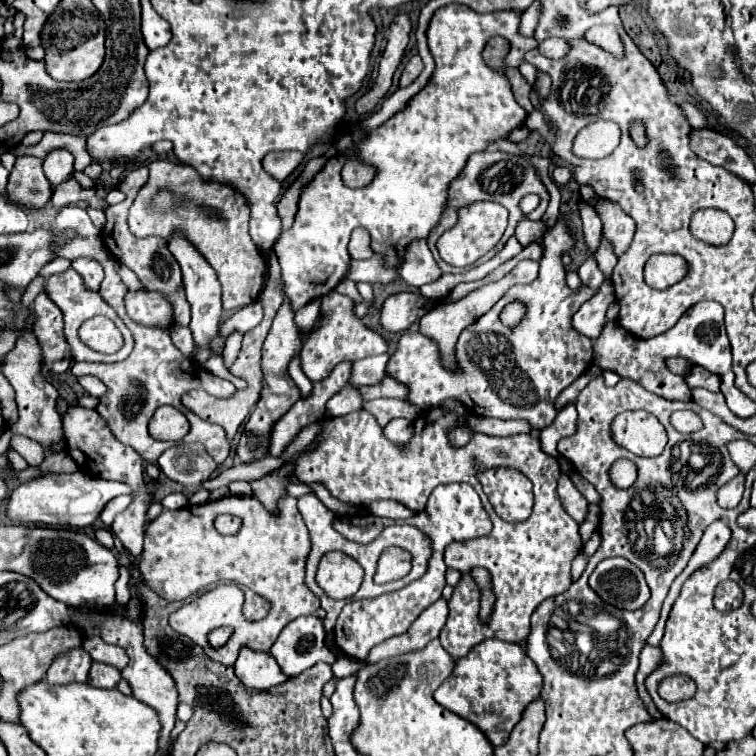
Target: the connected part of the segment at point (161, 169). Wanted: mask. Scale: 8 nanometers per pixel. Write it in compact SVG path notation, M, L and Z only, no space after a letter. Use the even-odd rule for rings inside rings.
M154 160L150 162L150 178L146 186L138 192L138 198L130 208L128 226L130 226L130 232L138 238L146 238L150 234L168 238L176 230L184 232L186 238L202 252L202 256L216 270L216 276L222 284L224 310L232 312L256 302L266 284L266 272L268 272L266 258L262 256L260 248L252 242L248 234L248 220L250 220L250 208L246 204L246 198L240 192L234 192L230 186L224 186L218 182L204 182L190 166L172 164L166 160ZM158 190L172 190L172 194L182 194L182 204L186 208L180 206L170 214L150 212L150 200ZM204 206L208 208L212 206L220 210L218 218L204 214L204 210L200 210Z

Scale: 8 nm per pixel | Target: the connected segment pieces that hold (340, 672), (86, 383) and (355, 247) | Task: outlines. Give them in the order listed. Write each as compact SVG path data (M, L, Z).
M340 656L340 658L336 658L336 662L332 664L332 670L334 670L334 676L336 676L336 678L346 678L346 676L356 674L362 666L366 666L366 664L358 664L356 660L352 660L352 658L348 658L348 656Z
M86 376L86 378L78 378L78 382L82 384L82 388L88 392L88 394L92 394L92 396L106 396L106 392L108 392L108 388L98 380L98 378L94 378L94 376Z
M356 228L352 232L352 238L350 238L350 244L348 244L348 252L352 258L356 260L364 260L364 258L370 258L374 256L372 248L370 248L370 234L362 228Z

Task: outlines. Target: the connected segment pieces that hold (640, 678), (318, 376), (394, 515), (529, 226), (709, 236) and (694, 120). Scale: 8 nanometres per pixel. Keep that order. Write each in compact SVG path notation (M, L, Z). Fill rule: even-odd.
M646 644L640 652L640 668L638 668L638 674L636 674L636 686L638 686L640 698L644 700L648 712L650 712L654 718L664 718L664 716L658 712L658 708L656 708L654 702L652 702L652 698L648 696L644 682L646 682L646 678L648 678L662 662L664 662L664 654L662 654L660 646L648 646L648 644Z
M331 291L322 297L320 316L322 314L322 326L310 334L310 338L304 342L302 350L300 350L300 366L302 372L308 376L308 380L312 382L320 382L324 378L328 378L328 374L332 372L332 368L344 360L354 362L366 356L376 356L376 354L386 354L388 342L374 330L370 330L360 318L356 318L352 308L348 308L348 302L352 300L348 297L341 297Z
M376 500L368 508L370 508L370 512L374 516L392 518L392 520L402 520L402 518L410 518L412 516L412 512L406 510L406 506L402 506L400 502L394 502L394 500Z
M522 220L520 224L518 224L518 228L516 228L516 238L518 238L518 242L522 244L522 248L526 248L528 244L532 244L532 242L536 242L536 240L540 240L542 238L542 232L544 232L544 222L530 222L530 220Z
M698 210L691 218L690 232L705 243L722 246L732 238L734 222L722 210Z
M680 104L680 108L684 110L684 114L686 114L688 122L692 124L692 128L712 128L712 126L708 124L706 116L704 116L702 112L698 112L692 104Z

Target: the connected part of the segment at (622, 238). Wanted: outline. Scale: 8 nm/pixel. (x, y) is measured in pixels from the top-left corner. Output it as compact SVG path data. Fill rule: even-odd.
M600 198L596 202L596 212L604 224L604 236L610 236L610 242L614 242L614 252L620 256L632 242L636 230L634 220L616 202L610 202L606 198Z

